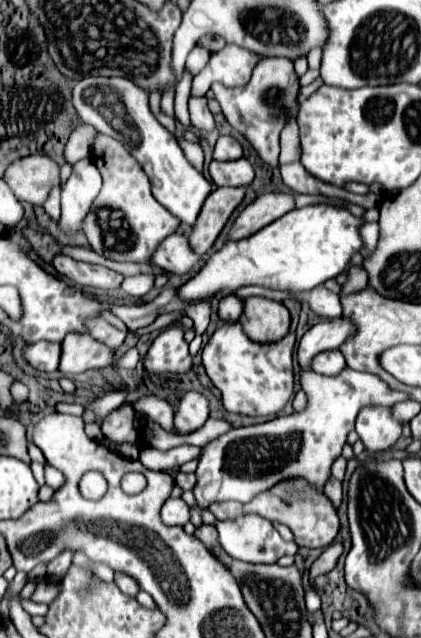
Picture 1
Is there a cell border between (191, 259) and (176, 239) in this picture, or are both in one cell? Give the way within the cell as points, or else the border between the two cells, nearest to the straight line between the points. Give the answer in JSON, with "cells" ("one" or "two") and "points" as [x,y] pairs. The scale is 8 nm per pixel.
{"cells":"one","points":[[179,252]]}

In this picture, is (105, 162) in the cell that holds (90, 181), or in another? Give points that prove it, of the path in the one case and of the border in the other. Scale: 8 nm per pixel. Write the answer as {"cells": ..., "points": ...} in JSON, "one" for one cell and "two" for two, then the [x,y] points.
{"cells":"two","points":[[83,231],[81,223],[84,221],[85,215],[88,214],[89,207],[92,207],[93,199],[100,193],[103,184],[100,171],[90,158]]}

